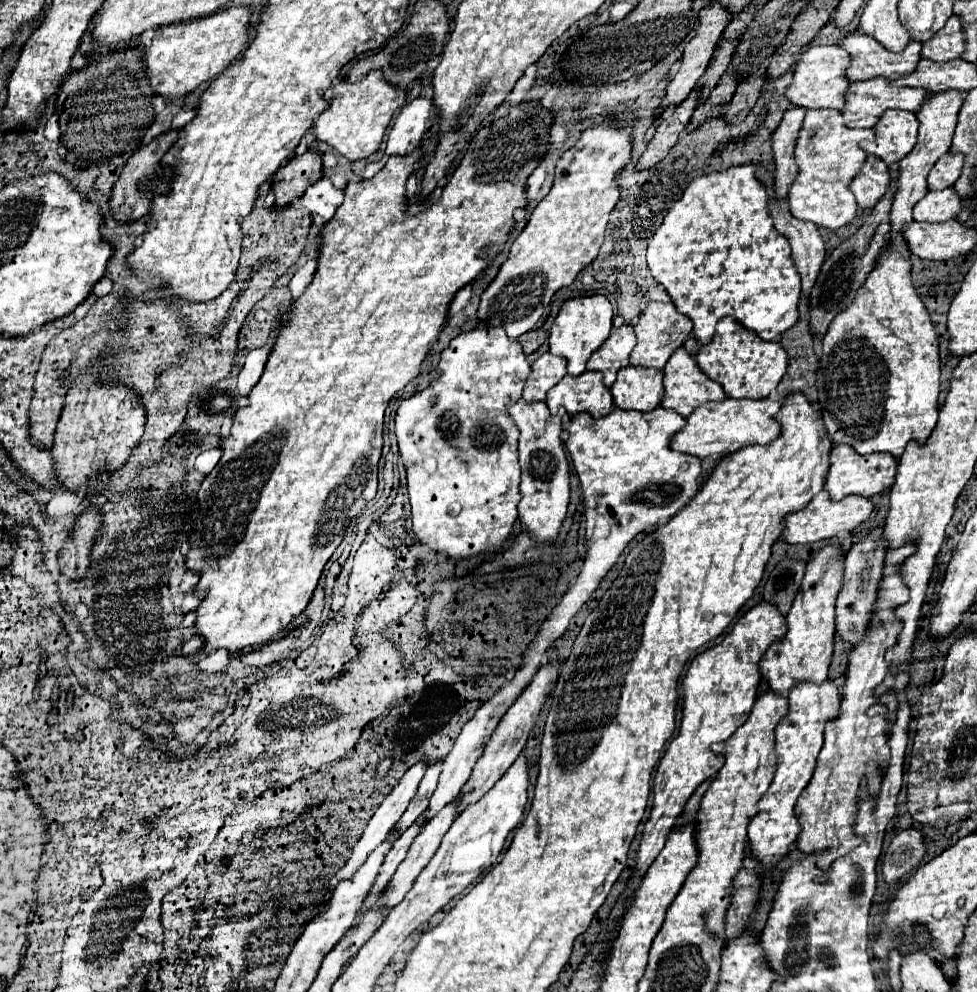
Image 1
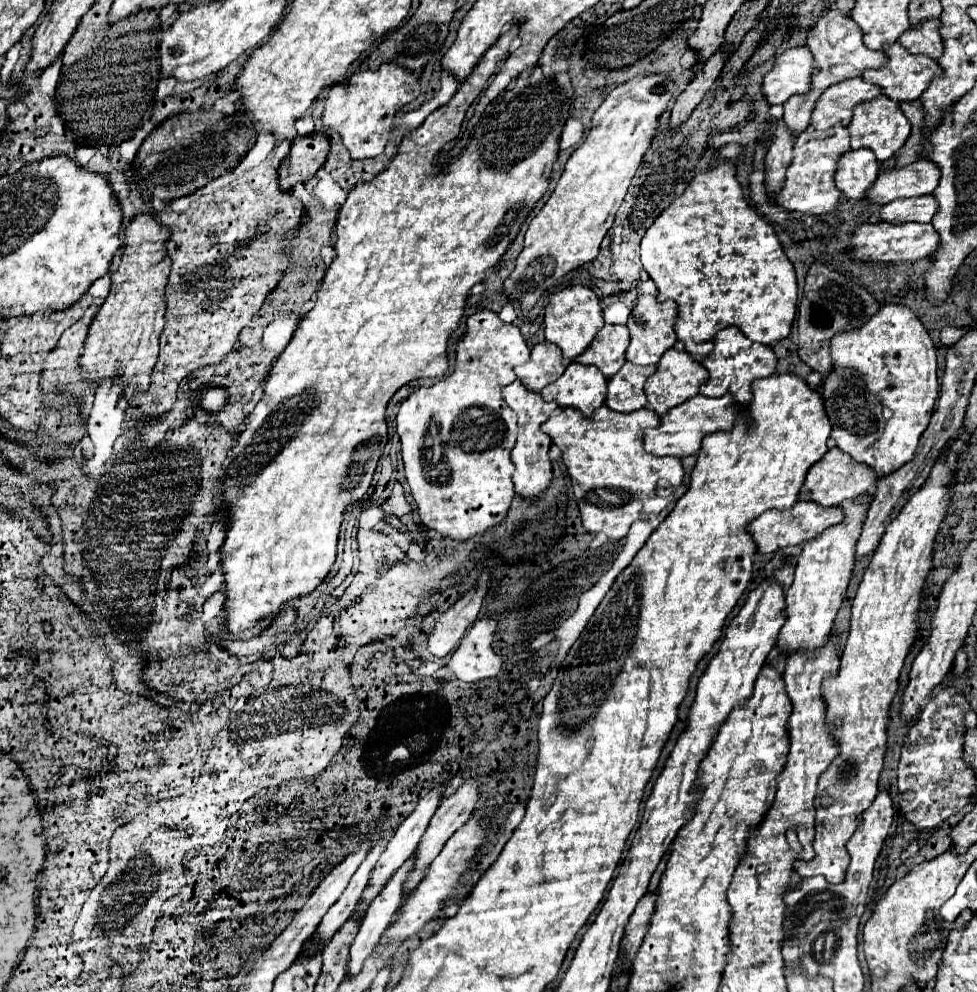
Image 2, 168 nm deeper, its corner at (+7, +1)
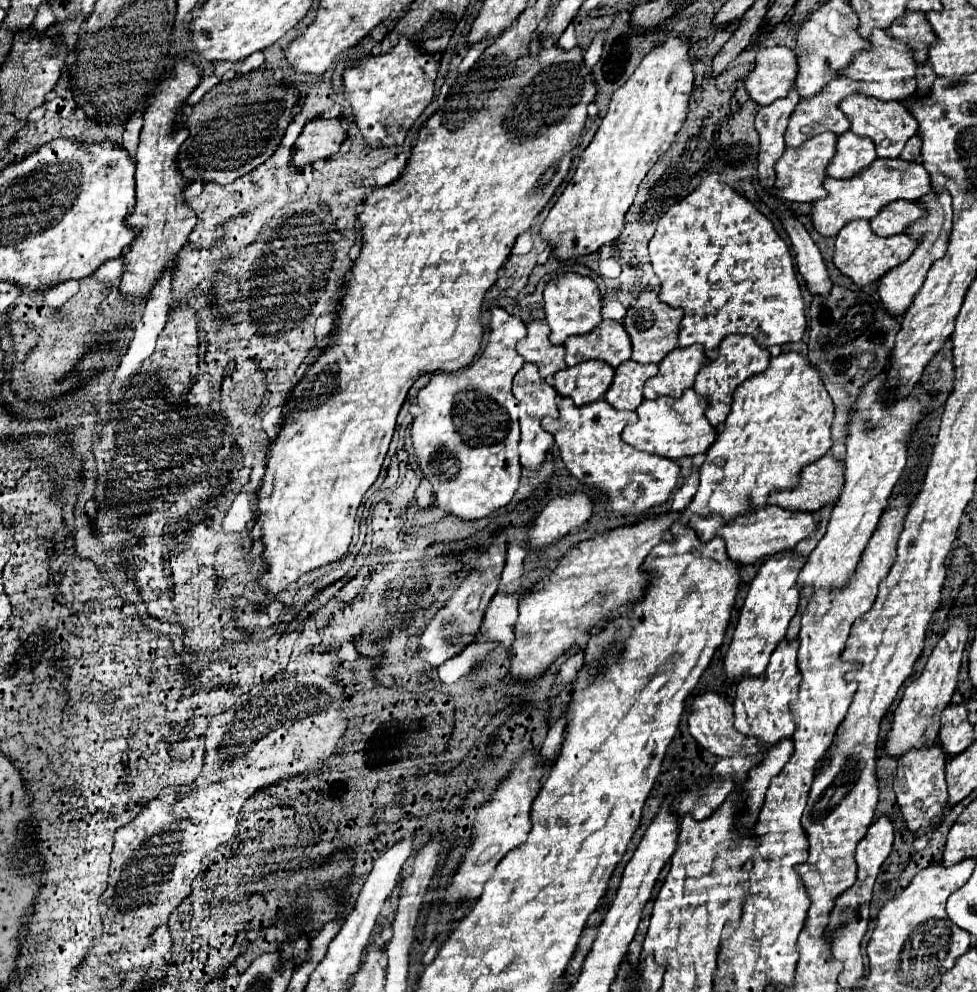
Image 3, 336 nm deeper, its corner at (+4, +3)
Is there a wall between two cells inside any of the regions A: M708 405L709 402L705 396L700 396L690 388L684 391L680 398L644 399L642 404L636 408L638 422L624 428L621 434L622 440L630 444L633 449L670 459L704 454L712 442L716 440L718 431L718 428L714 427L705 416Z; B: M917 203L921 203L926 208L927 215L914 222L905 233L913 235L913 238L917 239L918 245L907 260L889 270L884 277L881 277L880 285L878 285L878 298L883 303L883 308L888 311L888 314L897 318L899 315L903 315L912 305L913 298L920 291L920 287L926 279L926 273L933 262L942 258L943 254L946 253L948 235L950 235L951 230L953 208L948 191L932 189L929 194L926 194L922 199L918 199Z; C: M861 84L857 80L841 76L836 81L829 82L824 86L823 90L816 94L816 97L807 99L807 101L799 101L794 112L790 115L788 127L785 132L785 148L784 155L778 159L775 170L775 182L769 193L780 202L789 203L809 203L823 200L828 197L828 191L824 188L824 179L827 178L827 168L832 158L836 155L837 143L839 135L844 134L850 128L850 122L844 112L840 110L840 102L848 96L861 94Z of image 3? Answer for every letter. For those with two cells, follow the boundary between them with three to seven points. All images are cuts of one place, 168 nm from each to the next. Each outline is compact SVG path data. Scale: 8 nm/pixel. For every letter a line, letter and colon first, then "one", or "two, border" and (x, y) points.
A: one
B: one
C: two, border (838, 135), (826, 129), (816, 133), (796, 147), (787, 148)

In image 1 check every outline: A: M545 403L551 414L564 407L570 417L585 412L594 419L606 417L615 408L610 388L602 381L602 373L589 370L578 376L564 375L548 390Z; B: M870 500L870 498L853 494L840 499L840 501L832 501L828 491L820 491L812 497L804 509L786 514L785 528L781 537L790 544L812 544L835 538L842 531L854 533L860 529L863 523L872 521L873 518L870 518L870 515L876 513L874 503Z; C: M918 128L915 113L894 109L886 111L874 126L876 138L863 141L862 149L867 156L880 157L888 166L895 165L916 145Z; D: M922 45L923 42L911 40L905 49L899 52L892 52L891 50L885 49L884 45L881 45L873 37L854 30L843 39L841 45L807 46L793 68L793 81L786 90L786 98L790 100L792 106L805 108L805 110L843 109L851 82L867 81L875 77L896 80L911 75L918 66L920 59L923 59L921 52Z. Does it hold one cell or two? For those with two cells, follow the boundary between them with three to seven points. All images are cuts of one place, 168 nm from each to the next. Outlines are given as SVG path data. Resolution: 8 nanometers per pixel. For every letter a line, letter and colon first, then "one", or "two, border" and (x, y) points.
A: one
B: one
C: one
D: two, border (841, 45), (851, 57), (851, 63), (845, 71), (845, 75), (850, 82)

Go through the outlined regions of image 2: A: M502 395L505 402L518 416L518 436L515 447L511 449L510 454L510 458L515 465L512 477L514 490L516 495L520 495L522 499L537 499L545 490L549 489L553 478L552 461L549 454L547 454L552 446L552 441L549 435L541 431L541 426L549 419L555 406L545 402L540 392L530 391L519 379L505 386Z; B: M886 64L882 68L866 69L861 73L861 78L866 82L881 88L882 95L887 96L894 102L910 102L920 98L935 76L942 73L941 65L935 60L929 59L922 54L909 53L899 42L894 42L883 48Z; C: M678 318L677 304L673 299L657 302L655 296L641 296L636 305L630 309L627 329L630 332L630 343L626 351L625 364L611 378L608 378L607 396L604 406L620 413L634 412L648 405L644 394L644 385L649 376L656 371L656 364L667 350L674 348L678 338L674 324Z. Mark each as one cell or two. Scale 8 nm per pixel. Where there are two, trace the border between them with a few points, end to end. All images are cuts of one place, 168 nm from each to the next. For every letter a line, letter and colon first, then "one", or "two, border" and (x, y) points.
A: one
B: one
C: two, border (626, 361), (635, 364), (655, 365)

